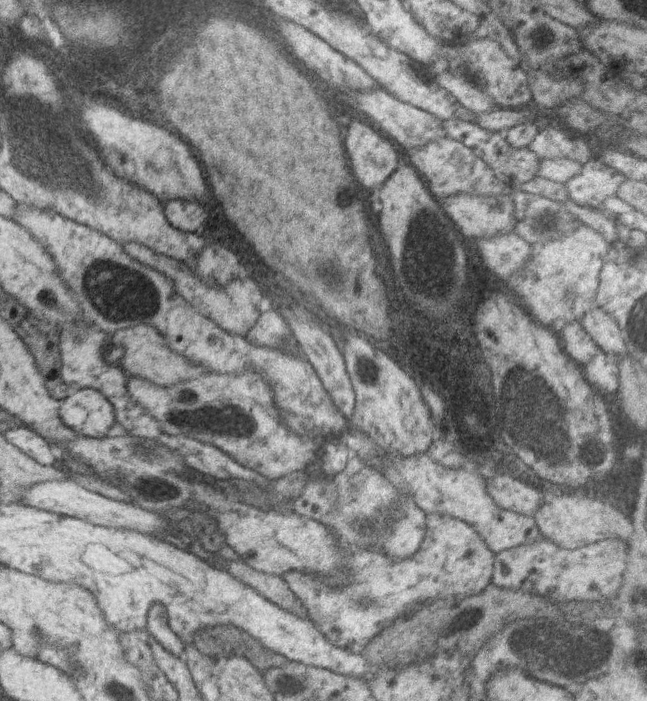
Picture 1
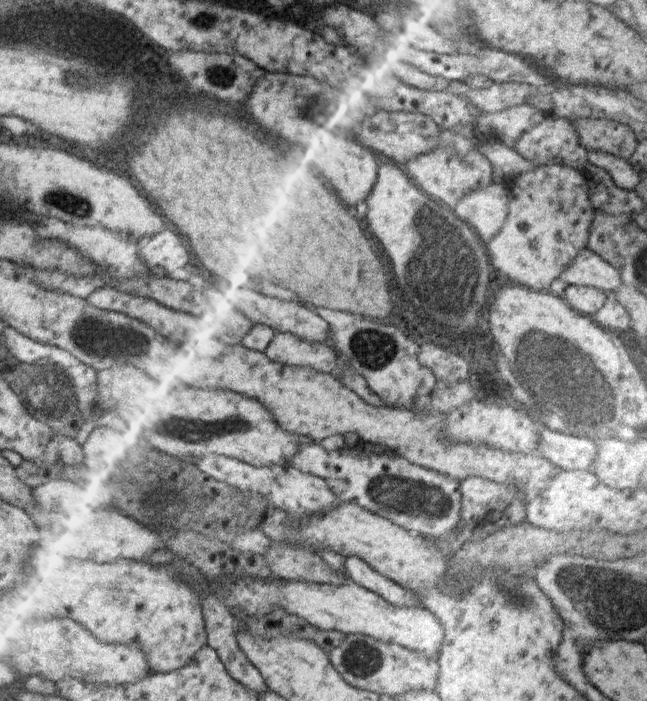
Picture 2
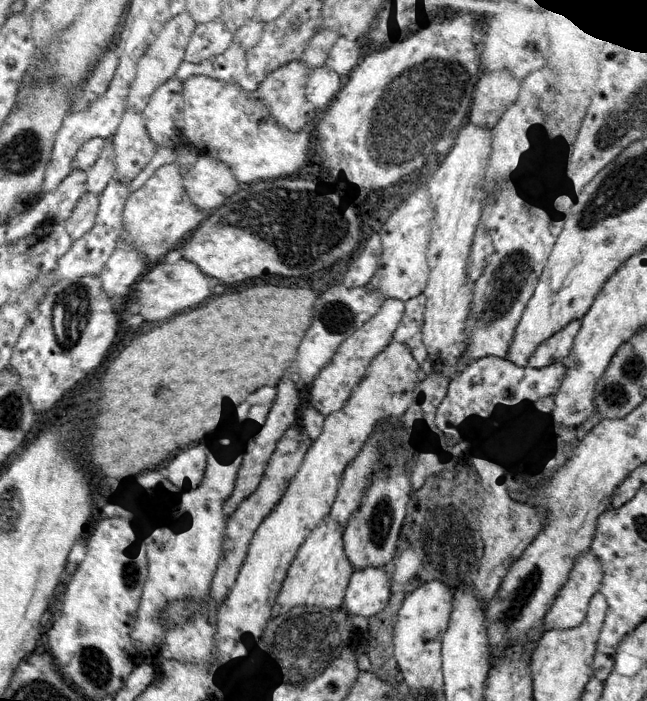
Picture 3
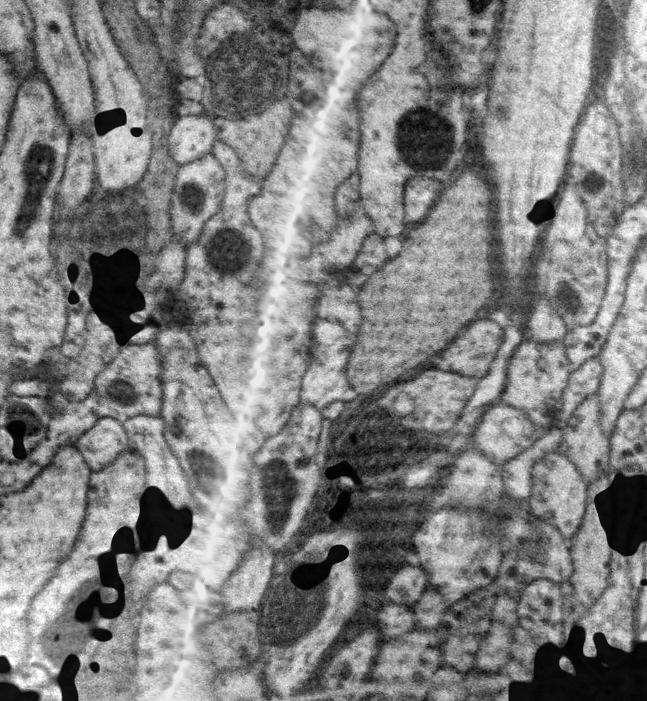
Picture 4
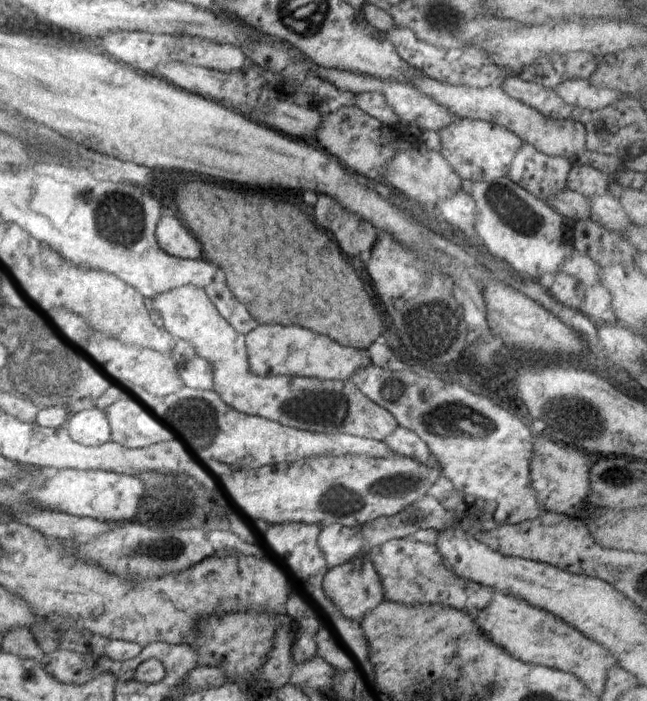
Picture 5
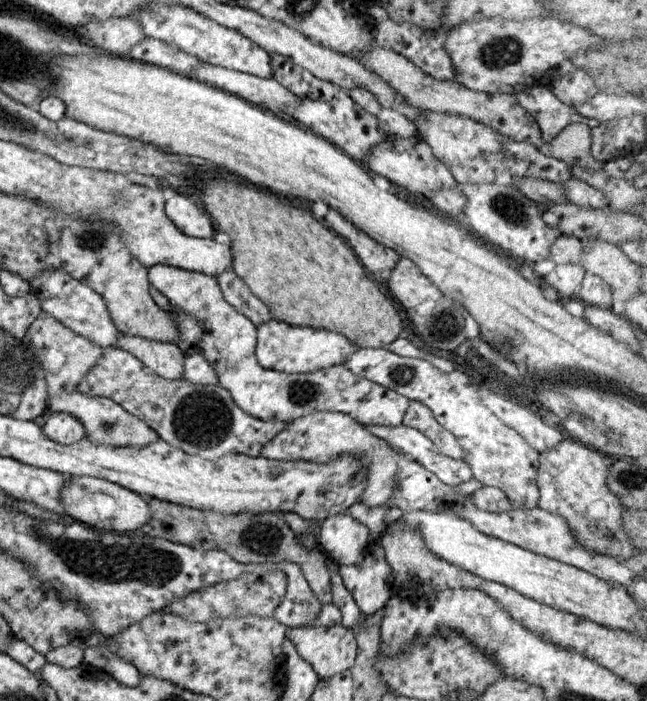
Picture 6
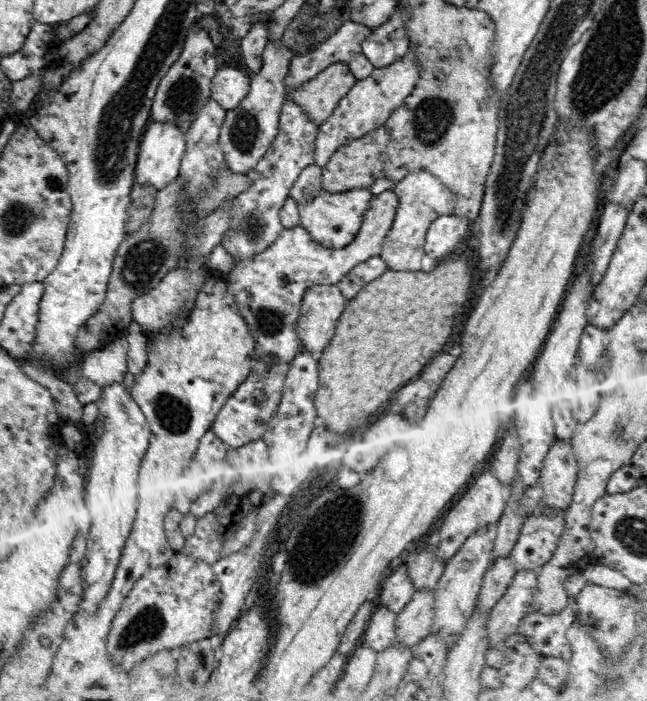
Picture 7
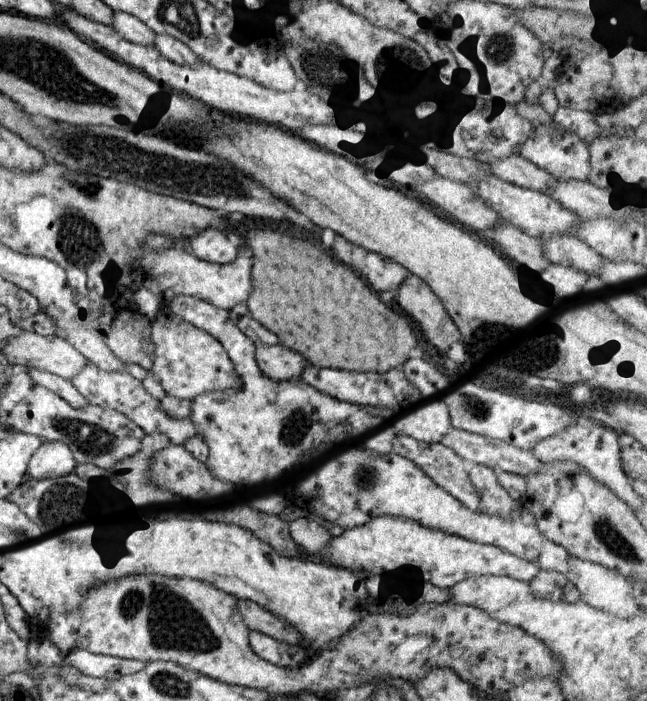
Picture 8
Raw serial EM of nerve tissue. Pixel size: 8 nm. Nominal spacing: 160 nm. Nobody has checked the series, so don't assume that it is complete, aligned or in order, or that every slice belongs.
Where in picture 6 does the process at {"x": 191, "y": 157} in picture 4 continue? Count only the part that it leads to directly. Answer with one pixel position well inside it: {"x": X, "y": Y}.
{"x": 66, "y": 429}

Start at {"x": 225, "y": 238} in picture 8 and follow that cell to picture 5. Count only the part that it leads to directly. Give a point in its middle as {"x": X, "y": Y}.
{"x": 172, "y": 237}

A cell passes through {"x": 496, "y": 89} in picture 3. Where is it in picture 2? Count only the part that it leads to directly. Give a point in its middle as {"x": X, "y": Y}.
{"x": 569, "y": 452}

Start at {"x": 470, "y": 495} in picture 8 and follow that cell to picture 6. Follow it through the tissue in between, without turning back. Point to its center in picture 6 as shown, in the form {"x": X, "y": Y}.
{"x": 412, "y": 442}

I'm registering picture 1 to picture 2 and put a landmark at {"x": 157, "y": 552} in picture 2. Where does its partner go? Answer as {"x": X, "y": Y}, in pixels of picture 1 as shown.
{"x": 107, "y": 520}

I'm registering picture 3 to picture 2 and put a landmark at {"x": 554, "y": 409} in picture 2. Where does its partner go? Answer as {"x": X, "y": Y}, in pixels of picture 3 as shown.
{"x": 436, "y": 132}

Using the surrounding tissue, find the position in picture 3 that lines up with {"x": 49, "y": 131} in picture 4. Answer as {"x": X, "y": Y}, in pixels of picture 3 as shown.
{"x": 490, "y": 649}

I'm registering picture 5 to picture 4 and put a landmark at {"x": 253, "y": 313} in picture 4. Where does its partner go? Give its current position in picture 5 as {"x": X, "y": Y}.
{"x": 252, "y": 415}

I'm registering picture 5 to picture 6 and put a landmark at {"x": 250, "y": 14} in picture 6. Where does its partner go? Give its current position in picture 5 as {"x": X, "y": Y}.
{"x": 246, "y": 24}

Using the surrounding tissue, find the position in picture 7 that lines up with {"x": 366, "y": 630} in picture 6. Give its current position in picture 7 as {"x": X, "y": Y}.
{"x": 36, "y": 378}

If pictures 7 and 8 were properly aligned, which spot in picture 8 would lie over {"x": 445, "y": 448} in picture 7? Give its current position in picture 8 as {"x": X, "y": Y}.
{"x": 430, "y": 246}

